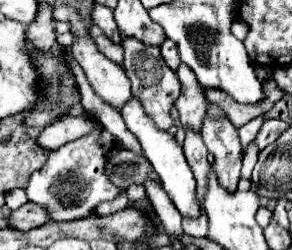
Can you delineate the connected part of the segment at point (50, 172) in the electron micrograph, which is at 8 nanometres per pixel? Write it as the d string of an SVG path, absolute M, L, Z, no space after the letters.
M104 129L94 131L88 137L82 137L74 143L56 149L48 157L44 167L30 177L30 185L26 187L28 201L34 201L46 207L48 211L52 211L52 219L56 221L72 221L72 219L88 217L98 203L114 199L122 191L114 187L104 175L104 163L108 161L112 149L120 149L120 145Z

